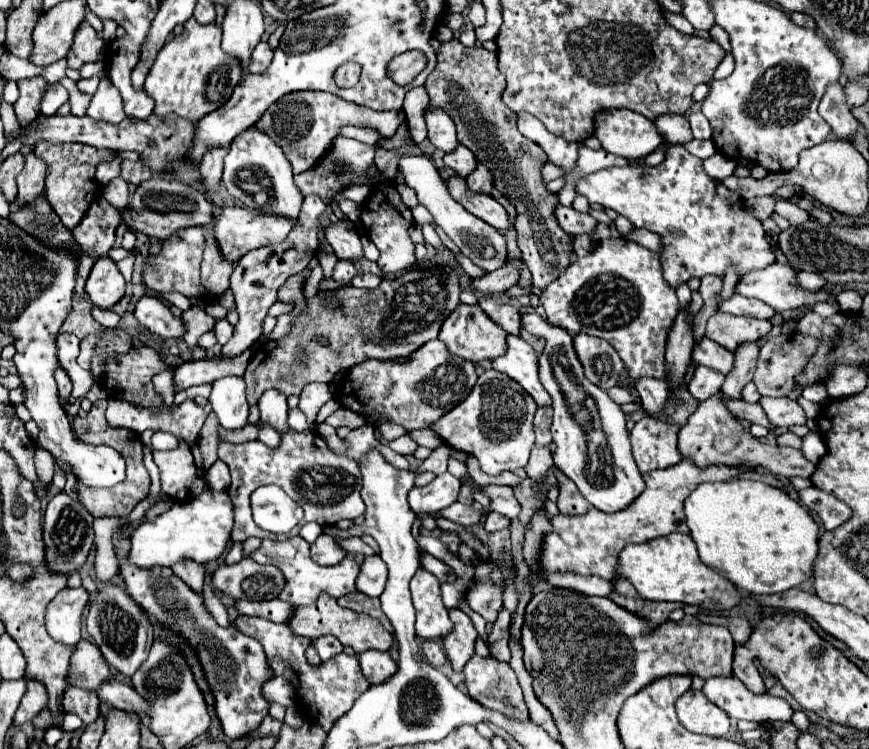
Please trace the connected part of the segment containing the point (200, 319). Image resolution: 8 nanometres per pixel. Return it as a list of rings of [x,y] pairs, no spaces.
[[[188,308],[186,312],[182,312],[182,320],[184,320],[184,336],[182,338],[186,340],[186,344],[190,348],[194,348],[198,338],[204,332],[212,330],[212,326],[214,326],[214,318],[208,316],[202,308]]]

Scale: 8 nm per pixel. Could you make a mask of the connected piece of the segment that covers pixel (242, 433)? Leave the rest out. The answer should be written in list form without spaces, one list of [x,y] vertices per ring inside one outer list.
[[[244,426],[236,430],[225,430],[220,427],[220,440],[230,443],[242,443],[246,441],[256,440],[258,436],[258,426]]]

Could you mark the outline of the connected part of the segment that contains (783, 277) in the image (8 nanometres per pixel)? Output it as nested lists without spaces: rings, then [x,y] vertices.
[[[774,262],[770,264],[768,268],[760,268],[756,272],[748,272],[748,276],[742,276],[736,284],[736,294],[740,296],[748,296],[748,298],[758,298],[762,302],[766,302],[768,306],[776,308],[776,312],[784,312],[784,310],[796,310],[796,308],[802,308],[802,306],[810,306],[810,304],[816,304],[816,302],[832,302],[832,304],[838,304],[836,300],[830,298],[830,292],[828,290],[818,290],[818,292],[806,292],[802,288],[798,288],[796,284],[796,272],[788,266],[788,264],[780,264],[780,262]]]

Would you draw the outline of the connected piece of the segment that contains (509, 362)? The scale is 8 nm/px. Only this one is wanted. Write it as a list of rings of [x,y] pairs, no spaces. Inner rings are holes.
[[[508,334],[506,354],[496,360],[490,360],[490,364],[496,372],[502,372],[502,374],[510,376],[512,380],[516,380],[528,394],[532,394],[532,398],[536,400],[538,406],[548,406],[548,404],[552,404],[552,400],[548,396],[548,392],[544,390],[544,386],[540,384],[536,362],[538,360],[536,360],[532,346],[526,344],[520,336],[512,336],[512,334]]]

